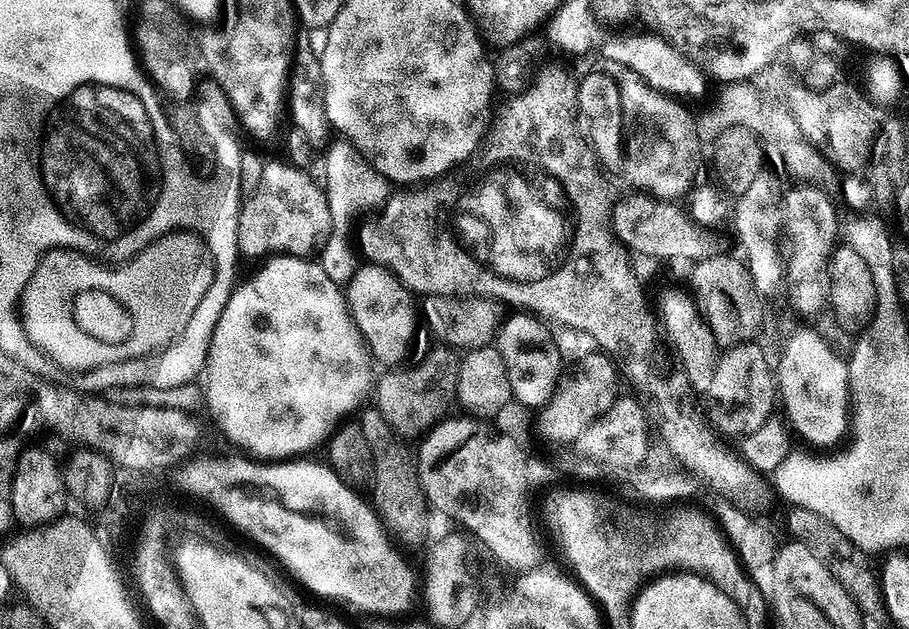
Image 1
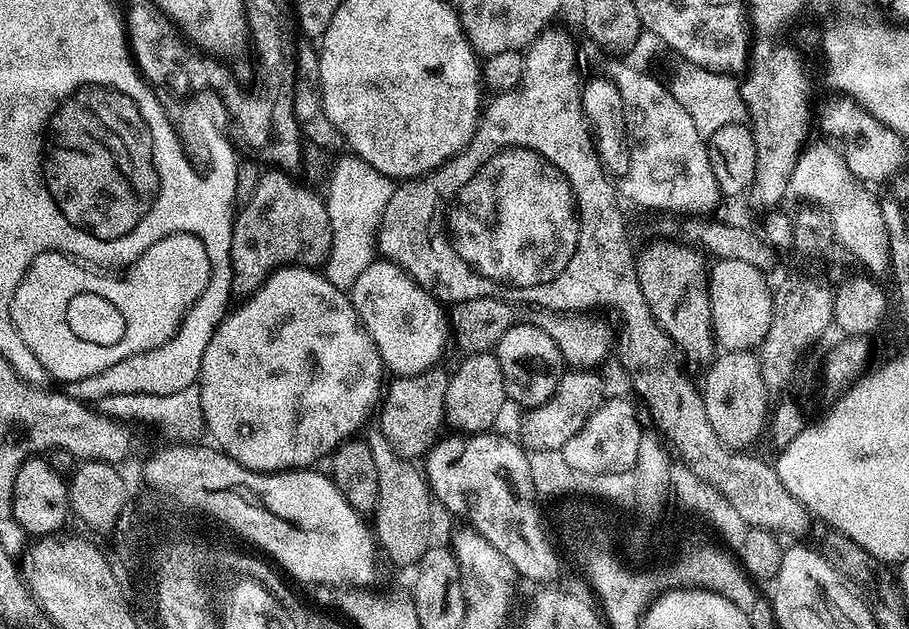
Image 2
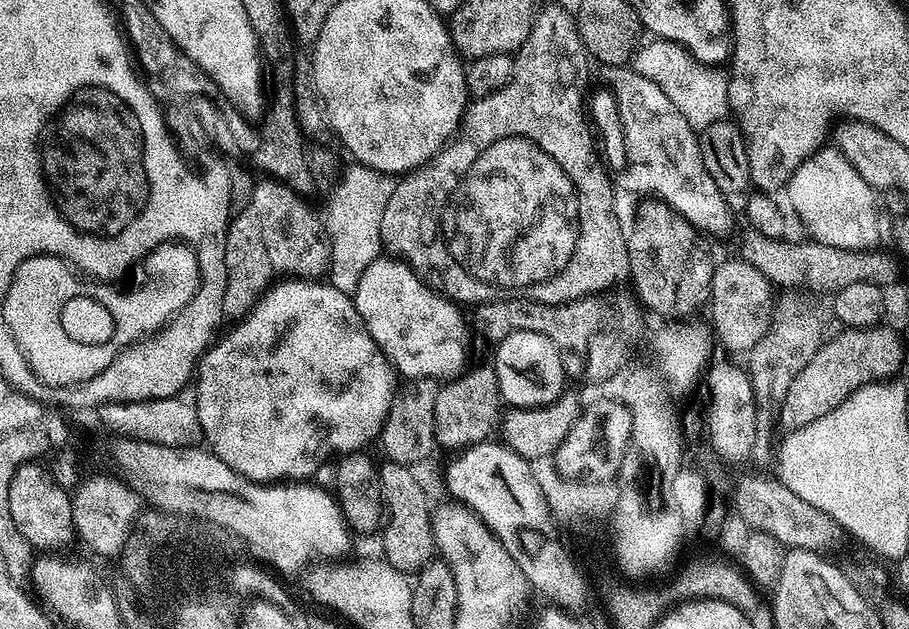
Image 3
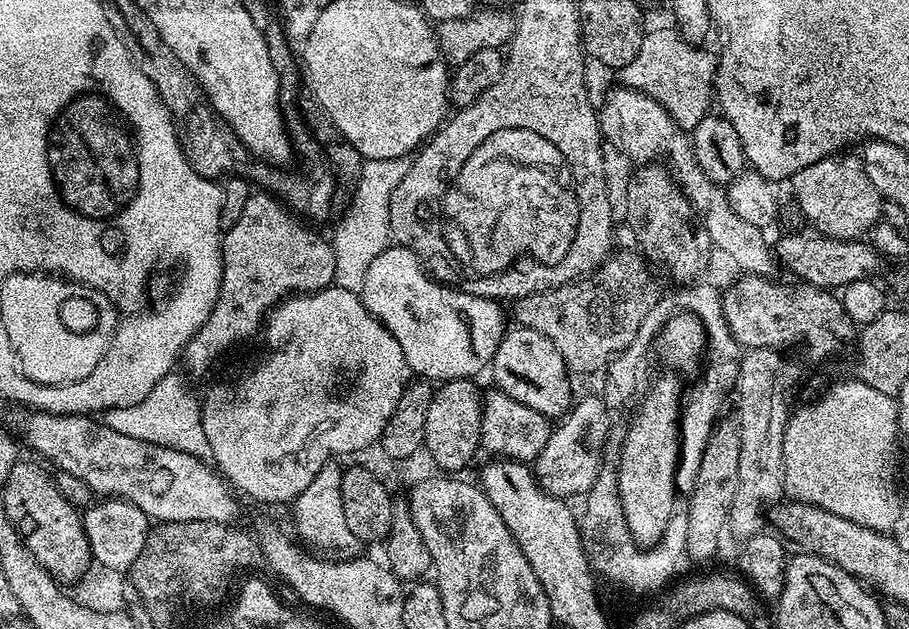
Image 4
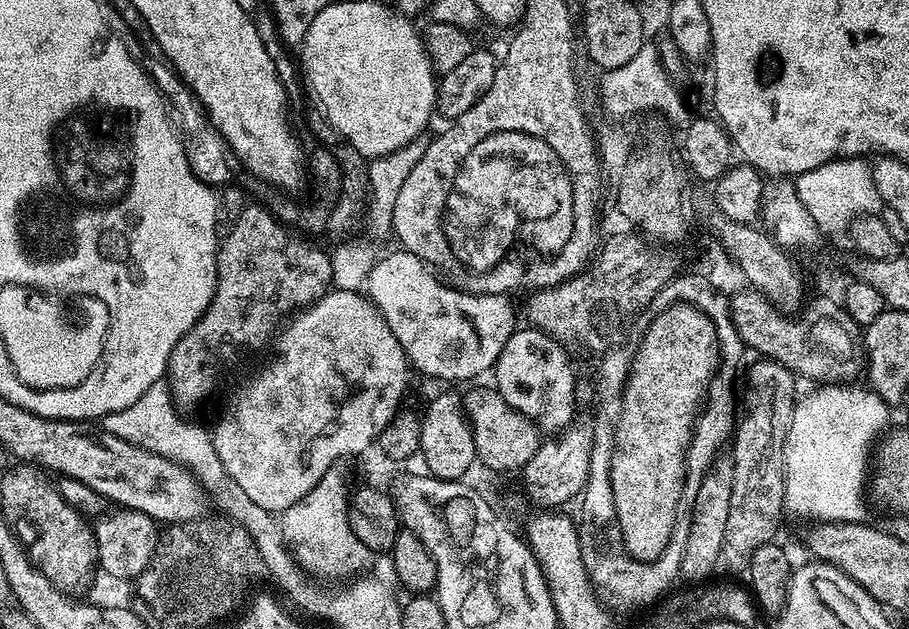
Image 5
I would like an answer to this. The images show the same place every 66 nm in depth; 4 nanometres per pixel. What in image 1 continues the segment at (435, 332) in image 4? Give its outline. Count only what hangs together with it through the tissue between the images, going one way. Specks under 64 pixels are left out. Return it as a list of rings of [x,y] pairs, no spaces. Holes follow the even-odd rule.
[[[364,262],[357,267],[352,275],[352,281],[346,286],[348,308],[352,311],[354,322],[360,333],[364,335],[364,341],[368,343],[368,351],[377,361],[384,366],[400,366],[405,363],[408,351],[412,348],[412,339],[416,336],[416,300],[417,297],[405,284],[396,277],[389,268],[383,268],[380,264]]]

